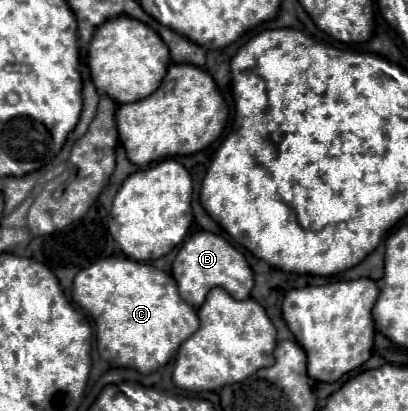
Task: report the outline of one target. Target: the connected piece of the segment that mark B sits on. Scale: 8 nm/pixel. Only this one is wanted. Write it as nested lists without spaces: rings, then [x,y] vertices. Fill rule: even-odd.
[[[197,231],[181,245],[173,261],[173,277],[177,281],[179,295],[193,307],[201,307],[205,295],[213,287],[225,289],[233,299],[247,299],[253,289],[253,273],[245,257],[223,237],[209,231]]]

